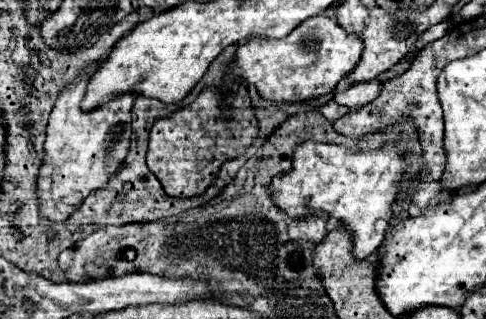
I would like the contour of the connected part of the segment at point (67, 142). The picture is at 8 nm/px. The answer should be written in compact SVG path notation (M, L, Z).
M97 62L85 64L81 76L63 86L49 116L45 140L47 156L41 166L37 188L41 216L53 222L63 222L83 202L83 198L89 196L89 192L103 188L107 180L115 174L115 170L119 170L121 162L129 152L131 106L135 102L135 94L117 94L109 102L93 110L81 108L81 100L85 98L85 90L97 68Z

